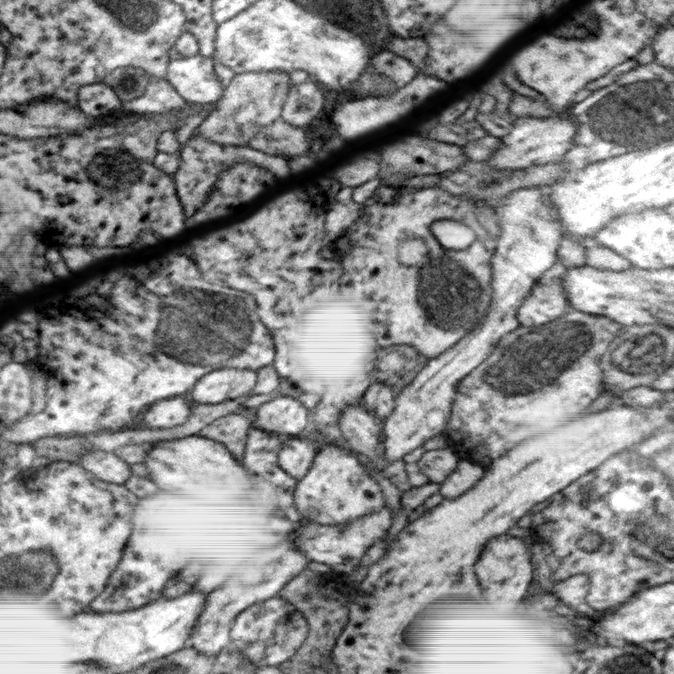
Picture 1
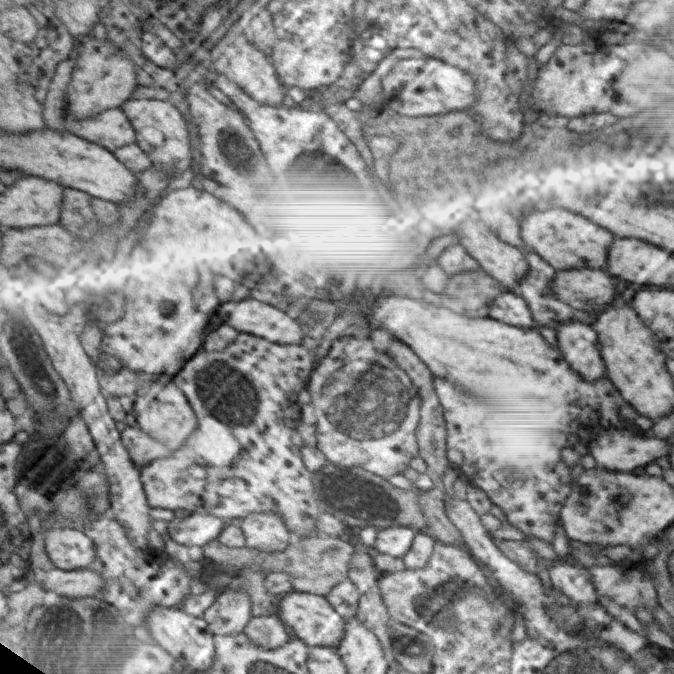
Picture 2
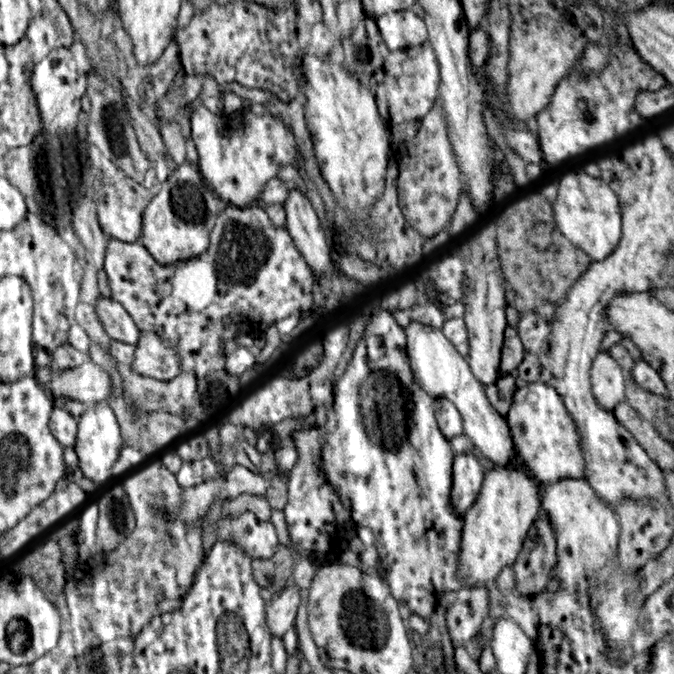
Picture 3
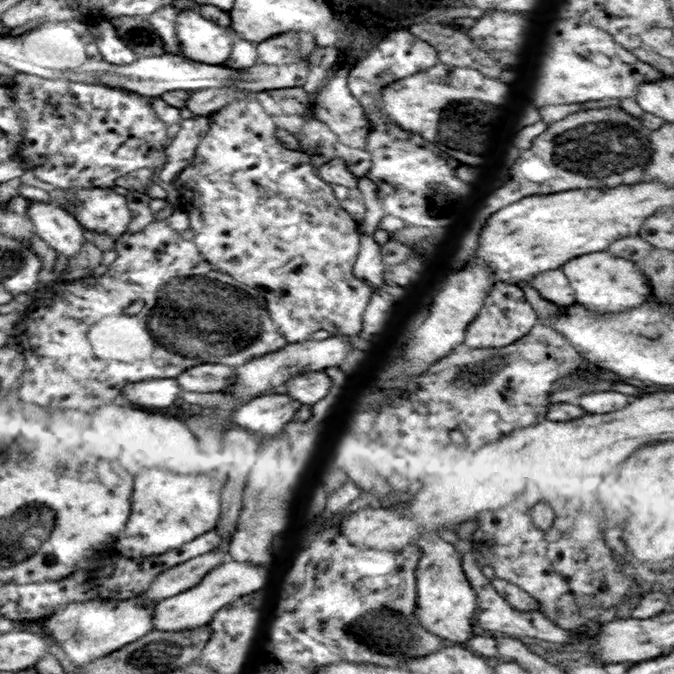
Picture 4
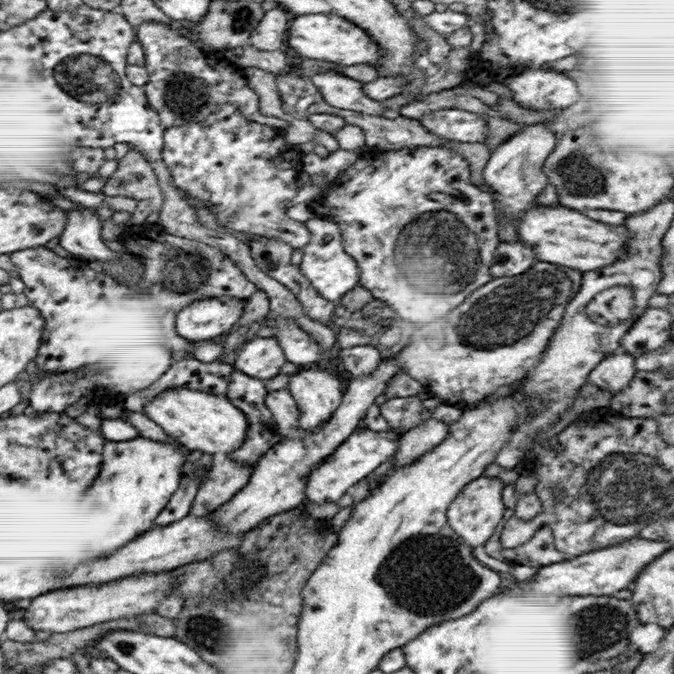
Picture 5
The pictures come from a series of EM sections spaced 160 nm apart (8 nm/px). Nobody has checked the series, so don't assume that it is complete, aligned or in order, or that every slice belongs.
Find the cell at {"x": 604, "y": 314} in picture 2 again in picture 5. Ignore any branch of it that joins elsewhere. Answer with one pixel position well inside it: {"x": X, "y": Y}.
{"x": 212, "y": 425}

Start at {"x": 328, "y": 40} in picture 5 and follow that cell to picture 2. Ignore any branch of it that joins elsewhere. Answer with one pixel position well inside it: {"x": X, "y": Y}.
{"x": 162, "y": 409}

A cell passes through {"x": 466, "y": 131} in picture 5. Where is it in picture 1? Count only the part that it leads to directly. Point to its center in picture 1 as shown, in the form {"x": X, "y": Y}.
{"x": 400, "y": 153}

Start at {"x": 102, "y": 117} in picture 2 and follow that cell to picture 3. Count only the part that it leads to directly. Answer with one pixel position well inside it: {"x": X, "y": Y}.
{"x": 402, "y": 29}

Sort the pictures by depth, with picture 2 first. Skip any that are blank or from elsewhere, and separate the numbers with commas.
2, 3, 4, 1, 5

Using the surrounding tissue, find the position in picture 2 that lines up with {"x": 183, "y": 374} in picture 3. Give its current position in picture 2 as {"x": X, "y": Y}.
{"x": 288, "y": 498}

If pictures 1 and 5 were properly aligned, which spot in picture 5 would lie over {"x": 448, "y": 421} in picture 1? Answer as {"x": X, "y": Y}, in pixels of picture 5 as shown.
{"x": 423, "y": 369}

